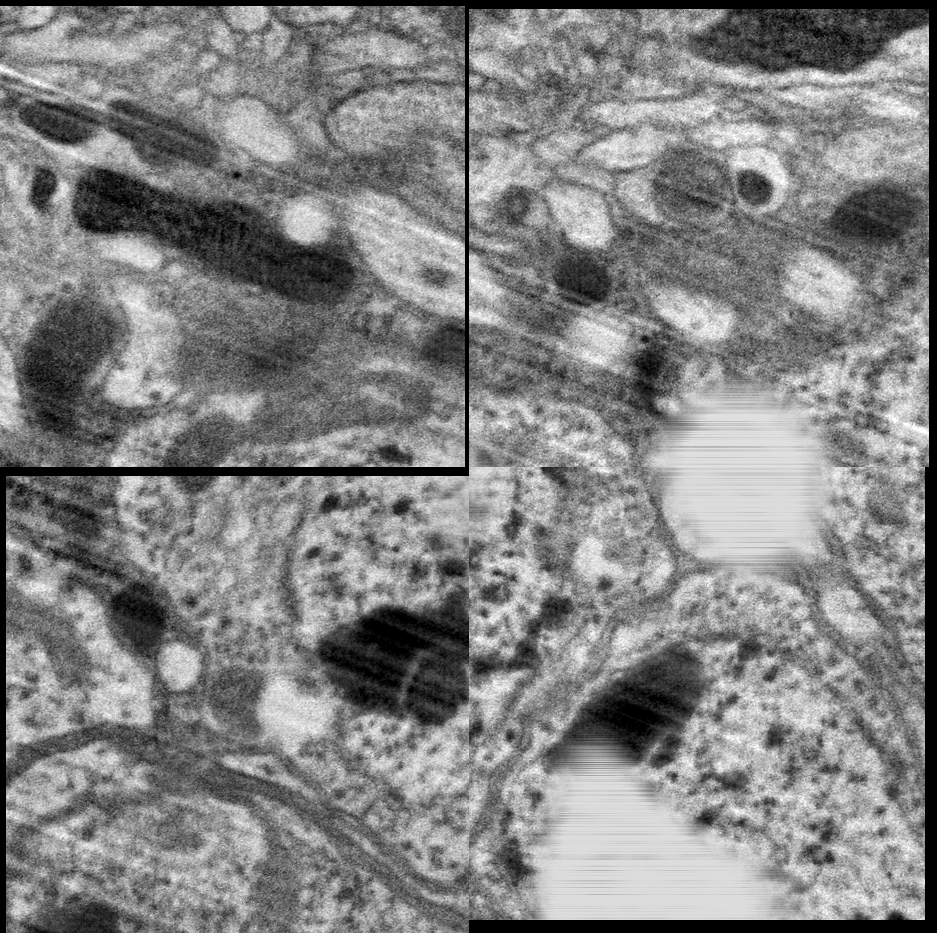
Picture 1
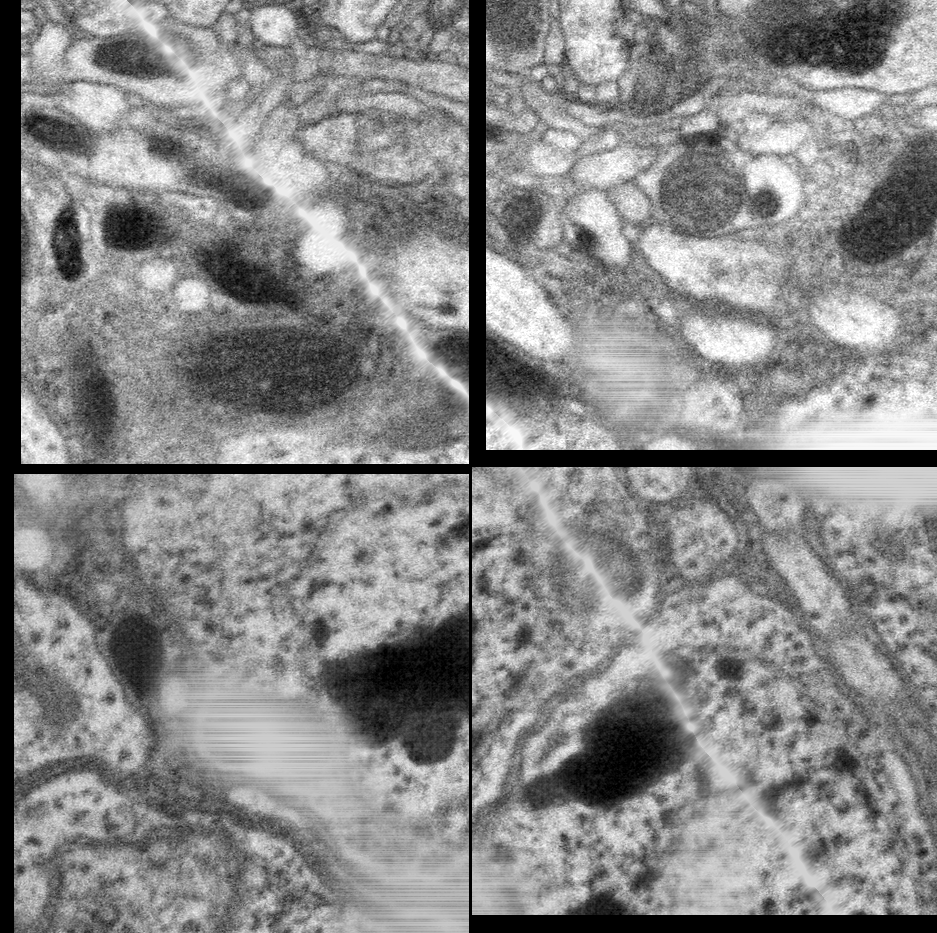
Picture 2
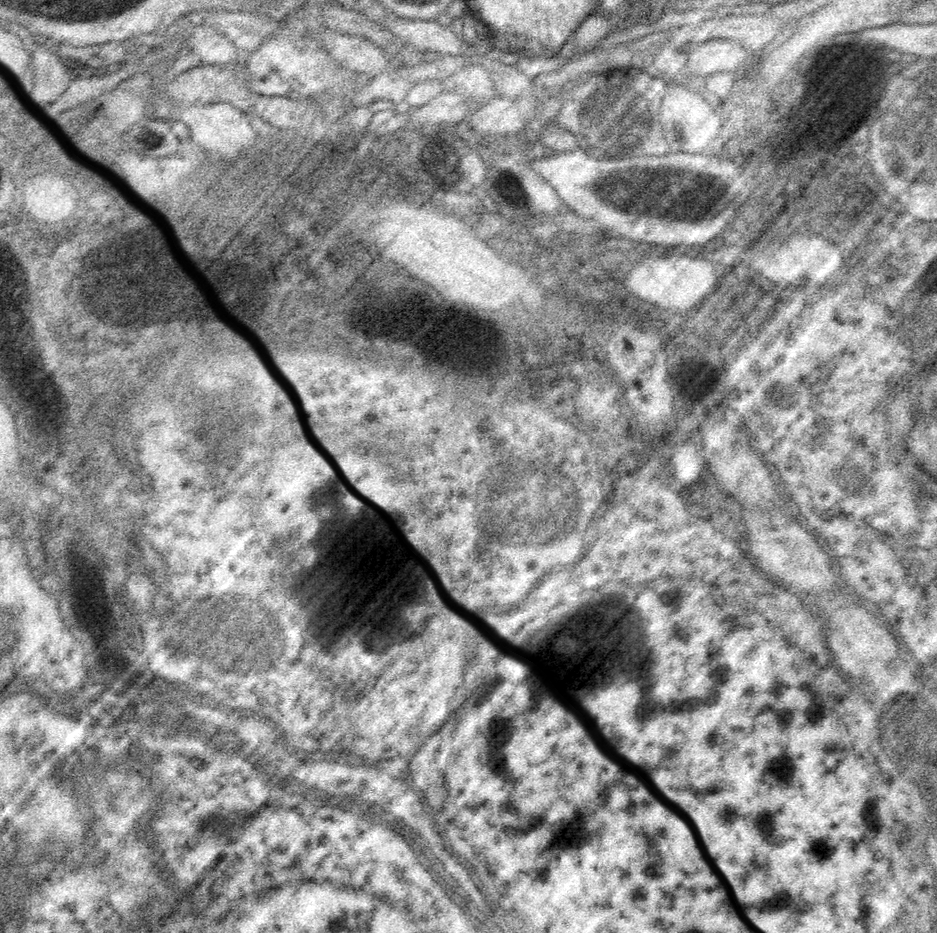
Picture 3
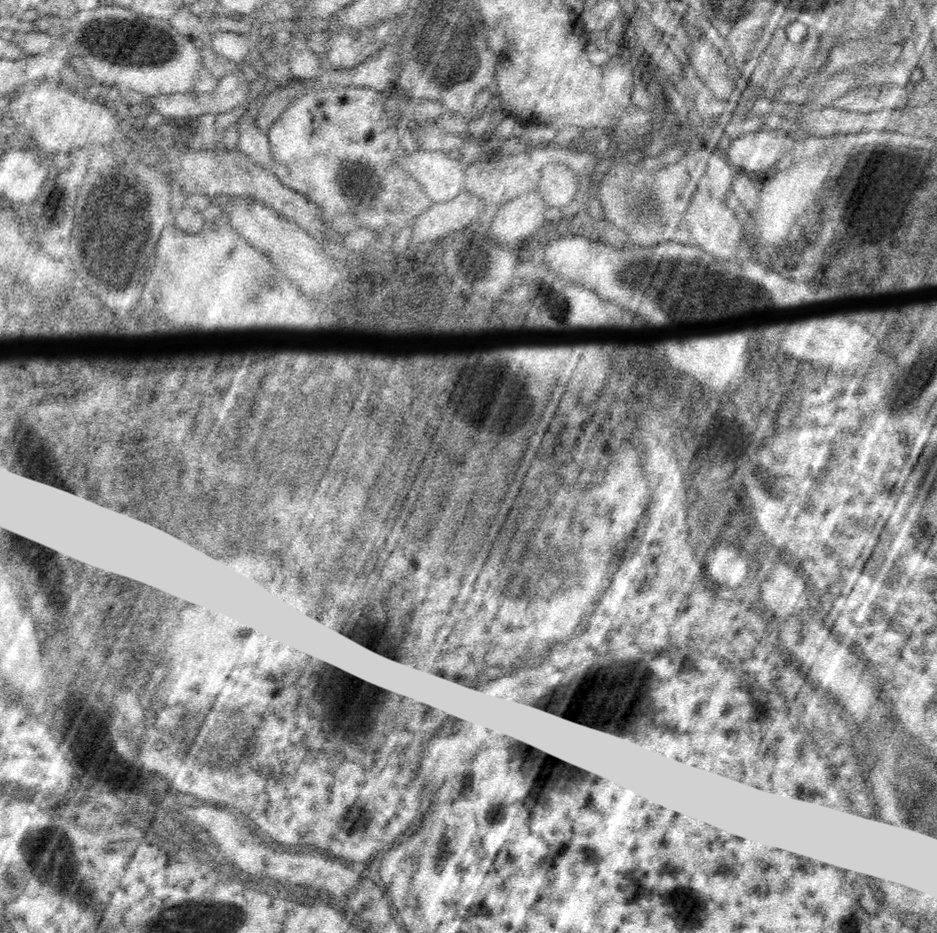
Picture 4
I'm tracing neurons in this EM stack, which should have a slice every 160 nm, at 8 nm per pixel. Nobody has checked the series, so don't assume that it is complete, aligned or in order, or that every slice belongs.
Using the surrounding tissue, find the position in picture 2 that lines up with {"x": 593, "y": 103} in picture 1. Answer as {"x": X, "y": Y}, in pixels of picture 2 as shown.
{"x": 609, "y": 102}

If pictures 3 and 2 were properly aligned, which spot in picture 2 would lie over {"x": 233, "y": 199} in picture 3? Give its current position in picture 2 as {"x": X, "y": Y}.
{"x": 337, "y": 273}

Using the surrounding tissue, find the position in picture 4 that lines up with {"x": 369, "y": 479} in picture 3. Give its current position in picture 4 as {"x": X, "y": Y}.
{"x": 386, "y": 537}

